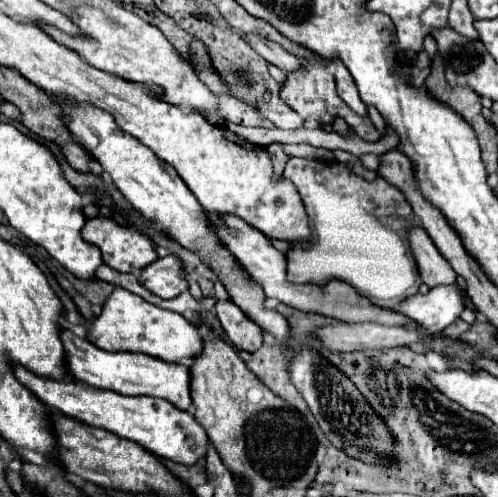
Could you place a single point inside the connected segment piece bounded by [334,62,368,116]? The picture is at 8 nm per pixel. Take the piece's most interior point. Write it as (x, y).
(347, 90)

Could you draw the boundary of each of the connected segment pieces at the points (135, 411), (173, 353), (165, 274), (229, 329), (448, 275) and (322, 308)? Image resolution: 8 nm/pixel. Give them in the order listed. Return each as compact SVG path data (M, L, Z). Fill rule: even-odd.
M14 366L14 374L26 388L30 388L52 410L58 410L84 424L108 430L120 438L134 440L160 458L186 464L186 466L192 466L200 458L206 458L208 436L204 428L194 420L190 412L174 408L168 400L158 400L148 396L122 396L110 390L90 388L82 382L72 384L64 380L58 382L58 380L48 380L40 376L30 376L30 372L26 372L26 368L20 368L20 366Z
M116 288L110 294L102 314L92 322L88 330L88 340L108 352L142 352L166 362L192 360L202 354L204 348L198 326L190 324L182 314L154 306L124 288Z
M168 254L152 262L146 270L138 274L138 280L142 286L146 286L150 292L154 292L160 298L176 298L178 294L190 288L184 264L174 254Z
M218 300L214 312L228 336L238 348L246 352L256 352L262 346L264 332L258 324L254 324L232 300Z
M412 226L406 232L410 250L414 254L414 260L418 264L418 272L424 284L438 286L438 284L454 284L456 282L456 272L450 268L450 264L442 258L430 236L426 234L424 228Z
M210 216L210 218L216 224L216 232L220 240L230 248L230 252L238 258L238 262L246 268L246 272L262 284L264 294L268 298L276 298L302 312L316 312L316 314L332 316L336 320L354 320L354 324L374 320L378 324L410 328L410 332L422 332L420 324L414 324L414 320L406 320L406 316L402 316L400 312L374 306L370 300L362 300L362 296L358 296L354 288L350 288L348 284L342 284L342 280L330 280L326 288L314 288L314 284L290 284L286 276L286 254L276 250L268 236L264 236L262 232L258 232L258 228L246 224L238 216L222 216L222 218Z

